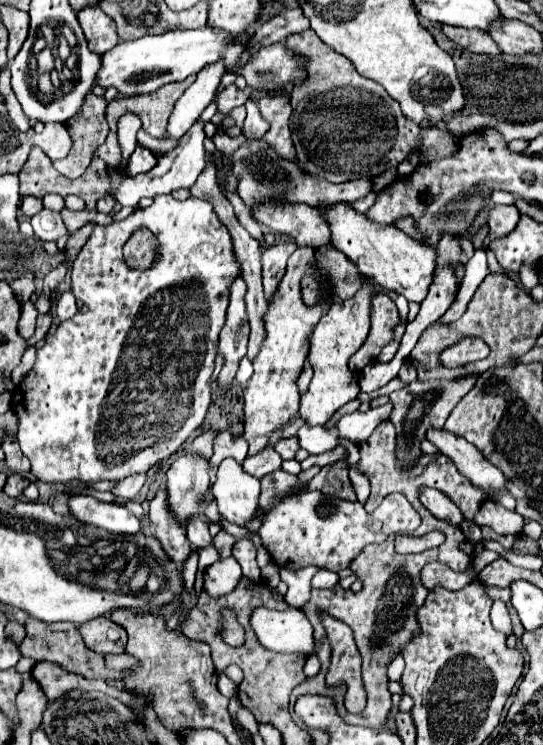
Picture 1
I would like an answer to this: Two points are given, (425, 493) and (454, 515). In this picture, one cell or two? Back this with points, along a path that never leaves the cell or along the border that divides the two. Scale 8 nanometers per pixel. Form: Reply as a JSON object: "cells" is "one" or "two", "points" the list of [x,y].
{"cells":"one","points":[[441,502]]}

